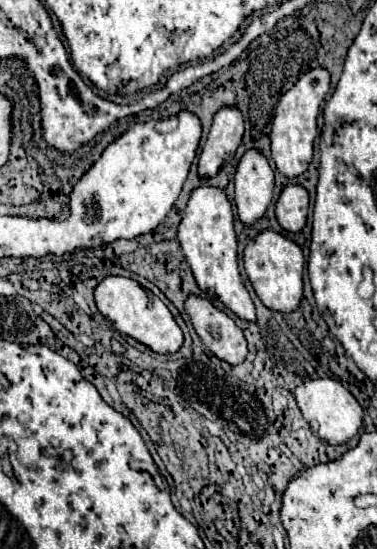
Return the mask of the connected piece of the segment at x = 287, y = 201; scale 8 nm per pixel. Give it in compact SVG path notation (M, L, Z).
M287 185L275 205L275 215L285 231L299 233L309 215L309 195L299 185Z

